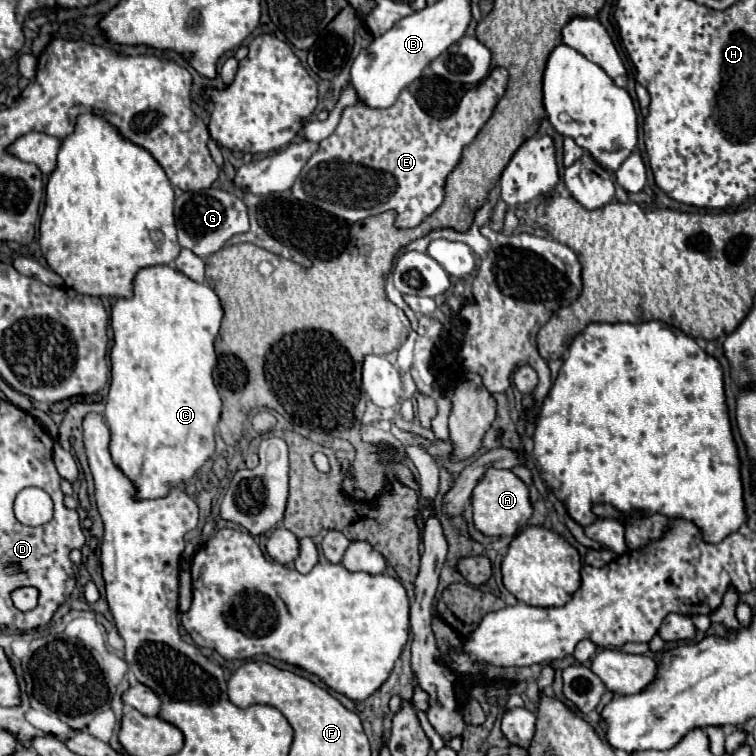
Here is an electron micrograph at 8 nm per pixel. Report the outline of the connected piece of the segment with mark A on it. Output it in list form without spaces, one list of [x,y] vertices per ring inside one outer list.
[[[488,469],[484,479],[472,491],[472,507],[474,507],[474,525],[484,535],[514,537],[516,531],[524,527],[532,517],[528,485],[520,477],[516,477],[510,469]]]

